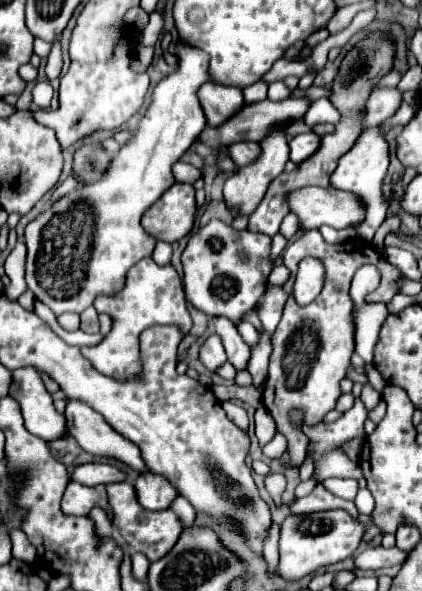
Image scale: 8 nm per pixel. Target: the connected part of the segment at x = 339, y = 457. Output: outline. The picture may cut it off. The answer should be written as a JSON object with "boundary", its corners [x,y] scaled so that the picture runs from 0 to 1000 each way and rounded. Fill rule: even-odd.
{"boundary":[[[841,675],[836,692],[827,692],[822,699],[813,699],[794,716],[756,716],[742,723],[723,723],[723,736],[732,739],[732,753],[727,753],[727,773],[742,773],[742,787],[746,787],[746,800],[742,807],[751,810],[751,817],[765,817],[780,807],[836,807],[836,810],[855,810],[855,794],[846,783],[836,783],[818,766],[813,766],[813,753],[827,750],[841,739],[865,739],[865,709],[870,709],[870,695],[855,682],[855,675]]]}

